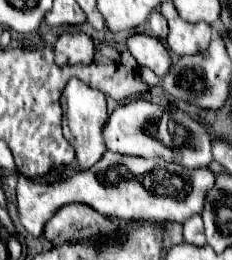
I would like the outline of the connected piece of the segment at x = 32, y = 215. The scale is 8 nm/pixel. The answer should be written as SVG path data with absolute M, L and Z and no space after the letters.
M107 150L95 166L81 170L59 184L35 184L19 176L17 208L21 224L31 236L41 236L47 220L67 204L87 204L107 218L125 222L185 222L193 214L201 214L205 196L213 188L213 182L215 174L209 168L191 170L173 162L157 162L157 158L135 158Z

